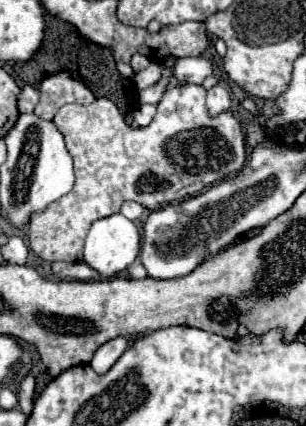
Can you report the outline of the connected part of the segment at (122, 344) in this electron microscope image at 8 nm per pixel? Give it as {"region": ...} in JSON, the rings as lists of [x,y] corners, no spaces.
{"region":[[[115,337],[115,339],[103,343],[103,345],[95,351],[93,359],[89,361],[89,367],[91,367],[97,375],[107,373],[107,371],[113,367],[113,363],[123,355],[123,351],[125,351],[127,347],[129,347],[129,343],[127,343],[125,337]]]}

